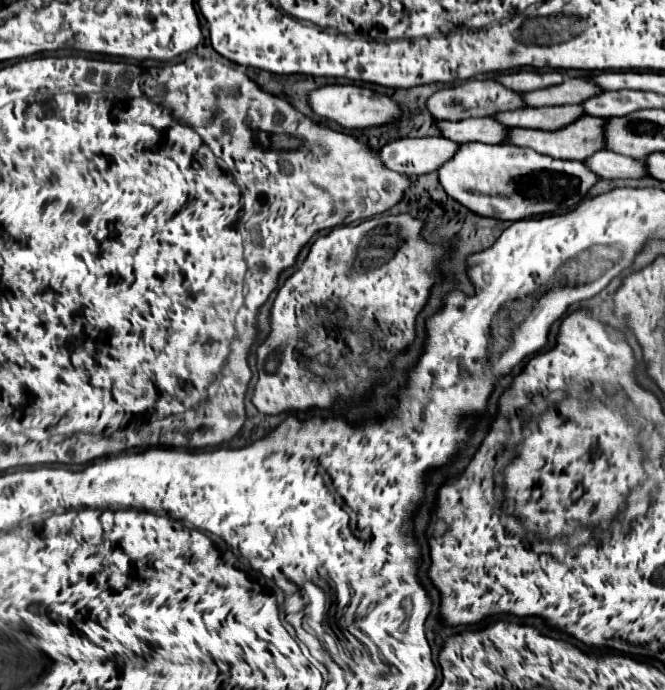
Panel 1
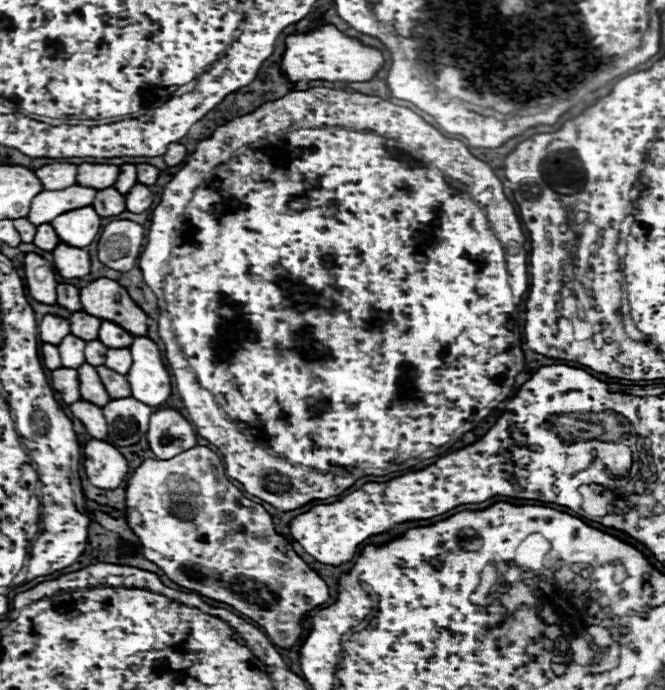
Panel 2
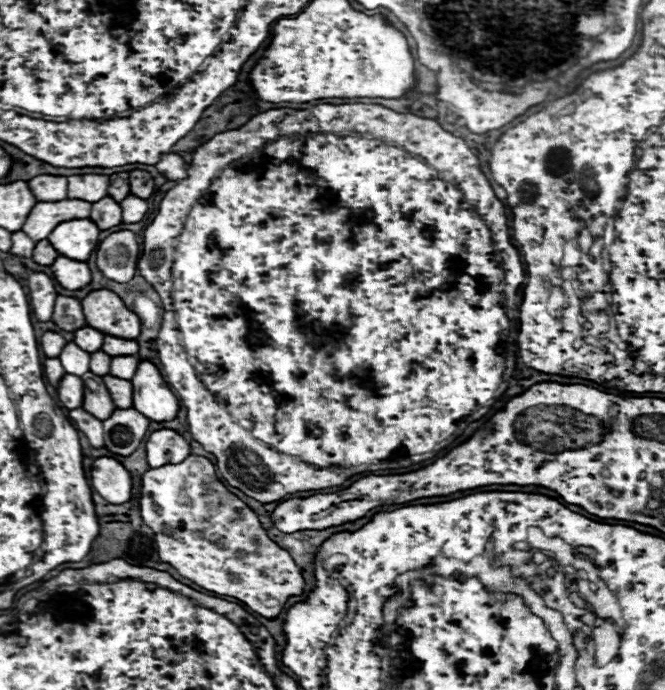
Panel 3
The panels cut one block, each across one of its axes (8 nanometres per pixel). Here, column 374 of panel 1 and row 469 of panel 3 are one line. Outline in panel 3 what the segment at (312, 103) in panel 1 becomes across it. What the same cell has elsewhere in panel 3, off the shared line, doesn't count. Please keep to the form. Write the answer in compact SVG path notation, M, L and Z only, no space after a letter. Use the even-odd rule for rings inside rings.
M96 458L90 482L92 488L110 504L126 504L132 498L132 476L114 458Z

